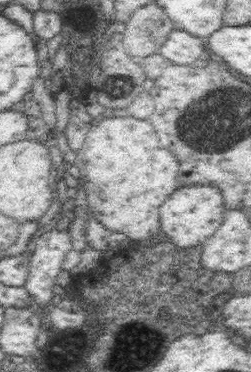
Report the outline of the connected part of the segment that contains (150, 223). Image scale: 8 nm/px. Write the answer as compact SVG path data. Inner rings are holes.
M135 117L105 119L89 129L89 133L85 135L83 147L77 151L77 157L79 157L79 171L83 177L83 187L87 191L87 205L105 227L123 231L131 239L147 239L159 233L161 229L159 207L177 189L179 161L167 147L163 149L149 121L135 119Z

